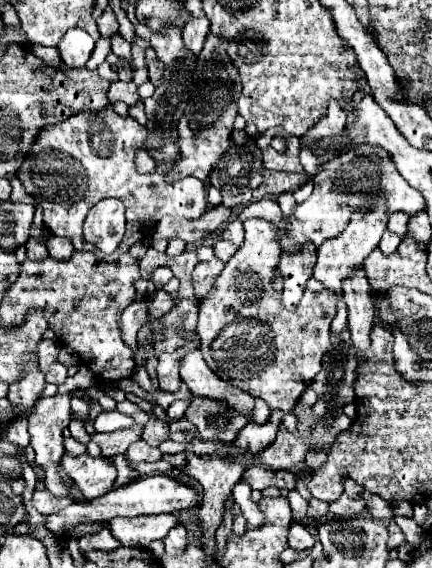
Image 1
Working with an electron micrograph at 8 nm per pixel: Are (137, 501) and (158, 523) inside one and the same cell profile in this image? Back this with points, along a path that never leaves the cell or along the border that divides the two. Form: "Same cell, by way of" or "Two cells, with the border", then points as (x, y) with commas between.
Two cells, with the border (109, 523), (109, 521), (112, 520), (112, 518), (117, 518), (118, 516), (134, 517), (139, 515), (163, 513), (178, 514)

